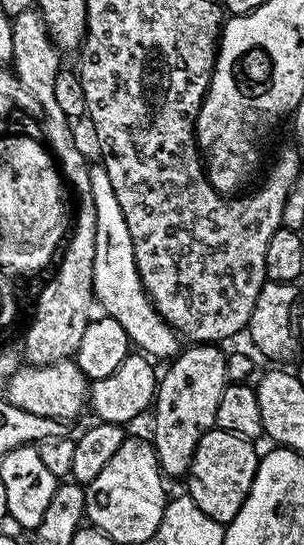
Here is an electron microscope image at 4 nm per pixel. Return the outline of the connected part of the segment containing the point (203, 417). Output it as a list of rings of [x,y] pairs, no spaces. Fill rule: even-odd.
[[[194,343],[191,349],[183,348],[169,362],[166,374],[161,374],[156,390],[154,413],[154,437],[152,444],[158,456],[158,467],[167,478],[185,478],[190,472],[196,443],[209,429],[215,428],[216,407],[220,407],[220,395],[226,386],[226,353],[214,343]]]

